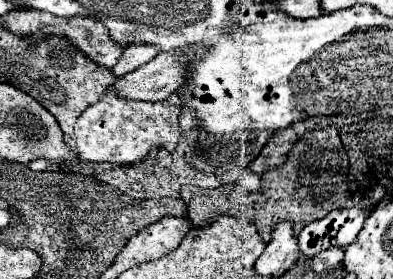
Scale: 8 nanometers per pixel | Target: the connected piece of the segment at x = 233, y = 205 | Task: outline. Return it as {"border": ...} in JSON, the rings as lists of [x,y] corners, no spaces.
{"border":[[[331,122],[327,128],[317,128],[305,132],[293,150],[287,154],[287,160],[265,172],[261,178],[261,194],[243,194],[231,192],[231,198],[225,198],[221,208],[209,208],[209,188],[183,186],[183,200],[189,208],[191,226],[205,226],[217,214],[231,214],[247,218],[257,226],[257,232],[263,242],[271,240],[275,222],[287,220],[293,224],[295,234],[299,234],[307,224],[327,216],[331,210],[345,208],[349,204],[349,192],[367,192],[369,188],[361,186],[363,176],[363,154],[361,154],[361,136],[359,132],[343,132],[339,124]]]}

